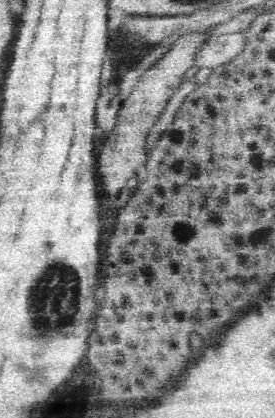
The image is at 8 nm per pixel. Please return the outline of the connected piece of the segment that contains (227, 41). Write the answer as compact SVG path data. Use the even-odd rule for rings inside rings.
M247 30L238 33L225 33L219 37L210 38L197 54L195 66L198 69L203 67L213 69L229 63L246 49L247 41Z

